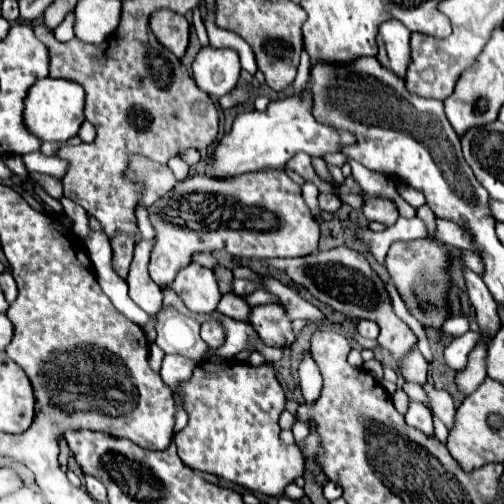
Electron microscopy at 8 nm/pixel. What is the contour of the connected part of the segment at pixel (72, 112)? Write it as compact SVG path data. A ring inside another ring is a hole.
M38 79L24 99L24 121L32 135L40 141L66 141L74 137L84 123L84 89L68 79Z

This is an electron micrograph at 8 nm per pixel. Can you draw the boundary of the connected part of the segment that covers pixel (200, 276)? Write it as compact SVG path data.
M192 263L178 273L176 281L172 283L172 289L182 297L186 307L196 313L214 311L222 297L214 271L198 263Z

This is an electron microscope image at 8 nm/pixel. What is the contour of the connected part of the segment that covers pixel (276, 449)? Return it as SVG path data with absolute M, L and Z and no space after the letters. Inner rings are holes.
M202 361L184 383L182 393L190 421L174 443L178 457L188 467L264 495L282 495L284 487L302 475L300 449L280 441L278 417L286 397L272 365L254 367L238 361L208 365ZM196 451L200 451L200 461L196 461Z

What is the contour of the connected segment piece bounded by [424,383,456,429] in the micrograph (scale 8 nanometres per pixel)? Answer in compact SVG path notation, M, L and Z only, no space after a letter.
M426 383L424 389L426 389L428 397L430 397L434 415L436 415L448 429L452 429L452 427L454 427L454 419L456 419L456 407L454 407L454 401L452 401L452 397L448 395L448 391L438 391L438 389L434 389L430 383Z

